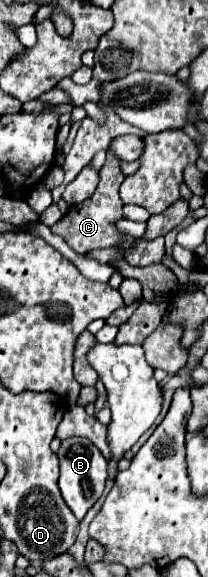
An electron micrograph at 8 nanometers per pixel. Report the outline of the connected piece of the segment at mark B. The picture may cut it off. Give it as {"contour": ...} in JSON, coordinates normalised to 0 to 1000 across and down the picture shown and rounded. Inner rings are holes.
{"contour":[[[317,759],[317,763],[298,763],[269,790],[288,797],[279,842],[288,842],[288,853],[298,853],[298,863],[308,863],[317,877],[356,887],[356,894],[375,901],[394,901],[404,891],[452,877],[452,870],[500,853],[500,839],[510,839],[510,828],[519,828],[519,818],[510,818],[519,801],[500,797],[481,780],[423,759]]]}

